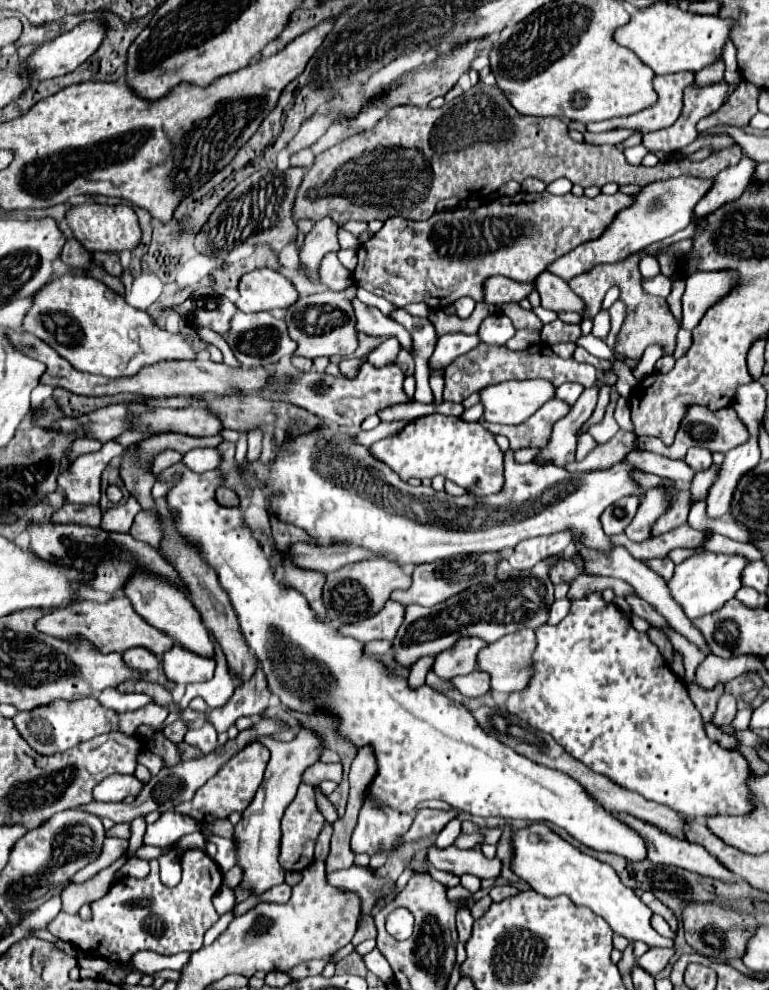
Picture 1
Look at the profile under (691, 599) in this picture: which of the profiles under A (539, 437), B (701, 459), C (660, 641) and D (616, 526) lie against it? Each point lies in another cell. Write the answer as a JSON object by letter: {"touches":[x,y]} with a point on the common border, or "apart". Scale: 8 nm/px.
{"A":"apart","B":"apart","C":"apart","D":"apart"}

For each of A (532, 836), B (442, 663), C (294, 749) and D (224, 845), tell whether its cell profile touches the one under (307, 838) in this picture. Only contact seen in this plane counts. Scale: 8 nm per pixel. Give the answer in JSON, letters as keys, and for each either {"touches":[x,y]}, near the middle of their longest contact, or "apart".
{"A":"apart","B":"apart","C":{"touches":[280,828]},"D":"apart"}

